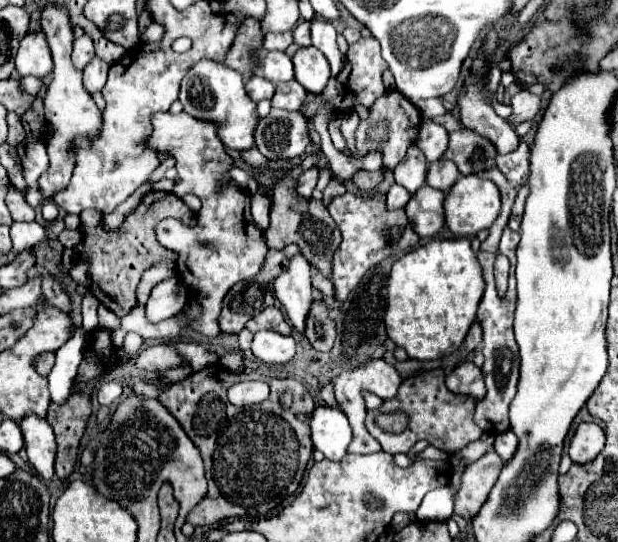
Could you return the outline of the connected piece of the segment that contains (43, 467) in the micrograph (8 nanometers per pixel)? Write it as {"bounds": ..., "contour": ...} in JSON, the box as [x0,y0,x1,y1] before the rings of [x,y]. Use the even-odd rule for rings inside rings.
{"bounds":[19,413,57,481],"contour":[[[27,413],[19,421],[19,427],[23,431],[29,463],[35,467],[35,471],[43,479],[47,479],[47,481],[53,479],[55,477],[53,461],[55,461],[55,451],[57,451],[53,427],[35,413]]]}

